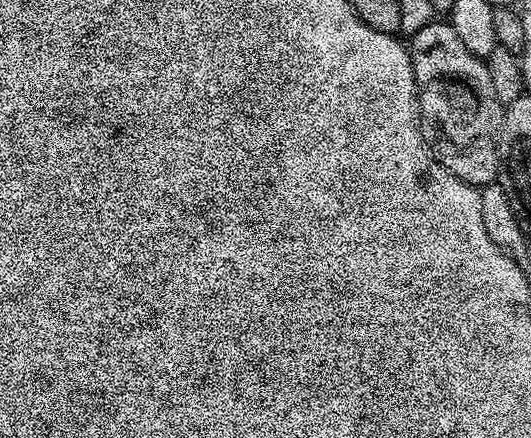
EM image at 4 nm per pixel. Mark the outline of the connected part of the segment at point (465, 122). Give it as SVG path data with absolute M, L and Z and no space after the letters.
M429 23L426 27L422 27L422 31L418 31L415 36L410 39L410 52L412 54L412 70L414 71L414 79L416 80L416 100L418 102L418 120L420 122L420 134L424 140L432 158L438 163L442 163L442 167L446 167L458 179L462 179L467 185L475 185L483 187L493 184L497 180L496 172L501 172L502 162L500 159L500 124L504 121L504 109L500 101L494 95L494 83L490 83L490 71L487 64L481 58L475 57L470 51L466 51L466 47L462 44L462 39L458 39L458 35L453 31L451 24L436 25L437 23Z

